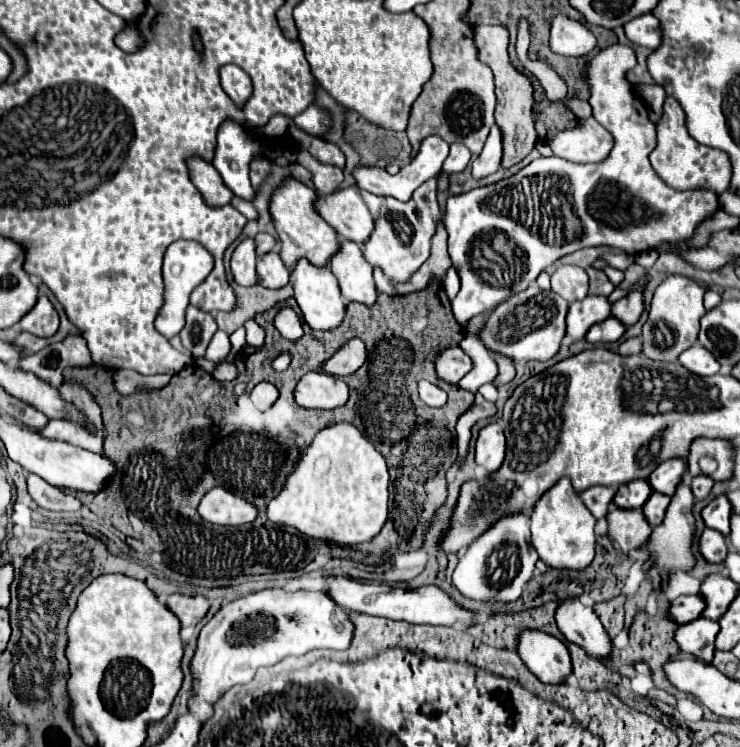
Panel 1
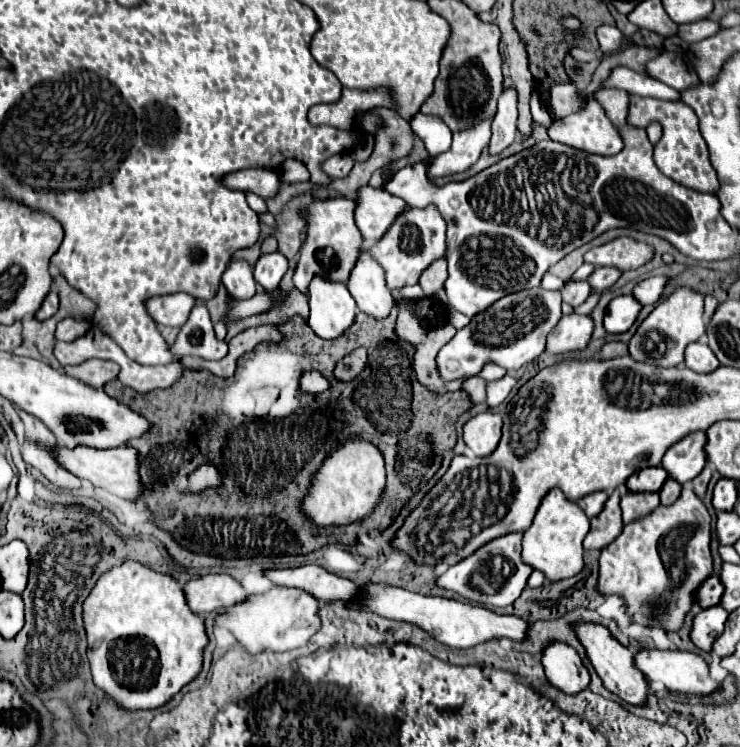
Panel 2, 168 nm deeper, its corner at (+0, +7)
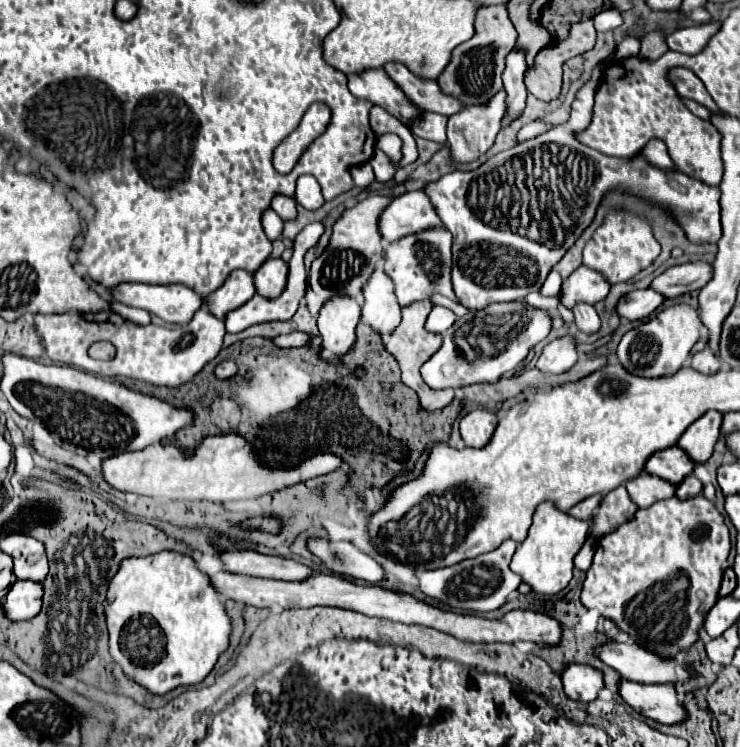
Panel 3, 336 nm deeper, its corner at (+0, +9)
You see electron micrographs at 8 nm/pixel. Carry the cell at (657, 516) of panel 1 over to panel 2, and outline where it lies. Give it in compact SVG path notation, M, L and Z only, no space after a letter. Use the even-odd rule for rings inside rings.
M668 479L660 489L660 505L674 503L678 499L680 491L682 491L682 485L678 485L674 479Z

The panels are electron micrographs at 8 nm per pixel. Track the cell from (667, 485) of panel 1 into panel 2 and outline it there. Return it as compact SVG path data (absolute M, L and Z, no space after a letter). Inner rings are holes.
M702 431L690 433L686 439L674 443L674 447L670 447L670 451L662 457L662 467L668 477L682 485L692 481L706 465L704 443L706 435Z

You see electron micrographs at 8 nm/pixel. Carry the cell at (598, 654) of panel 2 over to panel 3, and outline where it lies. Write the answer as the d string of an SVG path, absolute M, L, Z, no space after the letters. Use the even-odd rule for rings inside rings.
M622 679L620 695L634 711L664 725L676 725L688 717L682 701L676 695L674 683L644 685Z

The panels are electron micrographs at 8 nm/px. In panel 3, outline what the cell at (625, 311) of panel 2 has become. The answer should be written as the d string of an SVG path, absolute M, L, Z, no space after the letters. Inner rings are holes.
M654 289L632 291L620 299L618 313L630 321L636 321L636 319L644 319L650 313L654 313L662 303L664 303L662 293L658 293Z

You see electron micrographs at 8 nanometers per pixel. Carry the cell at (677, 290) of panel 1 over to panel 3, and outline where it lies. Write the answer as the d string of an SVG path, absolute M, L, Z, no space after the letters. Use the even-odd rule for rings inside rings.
M672 305L660 311L650 323L642 323L622 337L616 349L618 361L628 373L634 373L638 377L670 377L686 363L690 349L700 337L700 327L702 323L692 307Z

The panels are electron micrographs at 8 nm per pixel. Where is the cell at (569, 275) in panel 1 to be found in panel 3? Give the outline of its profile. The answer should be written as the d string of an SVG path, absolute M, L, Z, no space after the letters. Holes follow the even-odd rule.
M580 303L572 311L574 311L574 321L576 321L576 325L578 325L578 329L582 333L588 333L588 335L598 333L598 329L600 329L600 317L598 317L598 313L596 313L596 309L592 305Z

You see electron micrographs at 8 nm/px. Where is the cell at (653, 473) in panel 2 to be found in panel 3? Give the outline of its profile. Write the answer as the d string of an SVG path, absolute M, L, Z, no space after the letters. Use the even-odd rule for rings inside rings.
M678 445L654 453L646 463L646 471L650 475L668 479L674 485L678 485L678 481L688 477L694 467L696 463Z

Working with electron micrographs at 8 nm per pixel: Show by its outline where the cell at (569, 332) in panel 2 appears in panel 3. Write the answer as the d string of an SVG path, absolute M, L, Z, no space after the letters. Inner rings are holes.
M562 337L558 341L552 341L544 347L540 359L536 361L536 369L542 373L564 373L578 361L578 353L574 349L574 339Z

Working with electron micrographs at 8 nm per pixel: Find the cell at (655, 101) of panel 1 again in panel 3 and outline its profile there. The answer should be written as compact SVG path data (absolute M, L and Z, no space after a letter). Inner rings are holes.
M652 139L644 149L642 149L642 157L650 163L650 165L656 165L658 169L666 169L666 171L676 171L676 165L674 161L670 159L668 151L666 151L666 145L658 139Z

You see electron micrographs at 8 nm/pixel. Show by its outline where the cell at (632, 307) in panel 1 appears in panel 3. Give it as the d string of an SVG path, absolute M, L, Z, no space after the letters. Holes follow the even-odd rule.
M694 261L670 267L662 275L658 275L652 283L652 289L662 293L664 297L680 297L690 291L702 289L712 277L712 263Z

